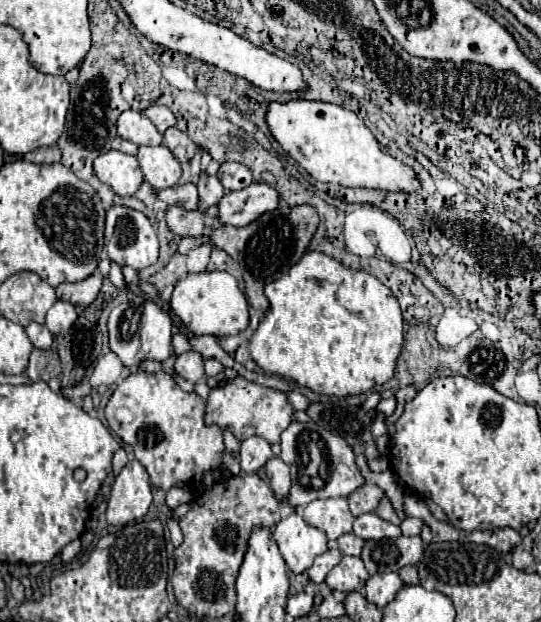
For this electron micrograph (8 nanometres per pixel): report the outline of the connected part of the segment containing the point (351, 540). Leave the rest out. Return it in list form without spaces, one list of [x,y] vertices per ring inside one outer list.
[[[342,534],[338,540],[338,548],[342,554],[352,554],[352,556],[360,556],[362,548],[364,548],[364,540],[358,538],[356,534]]]

